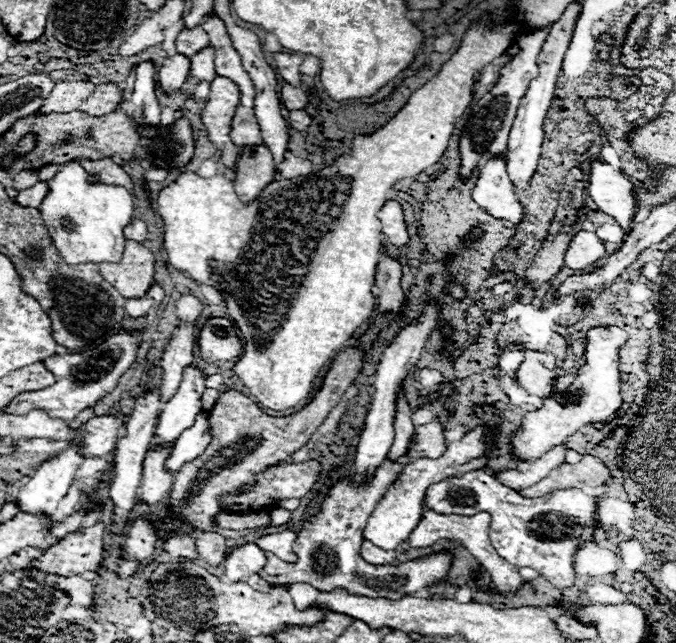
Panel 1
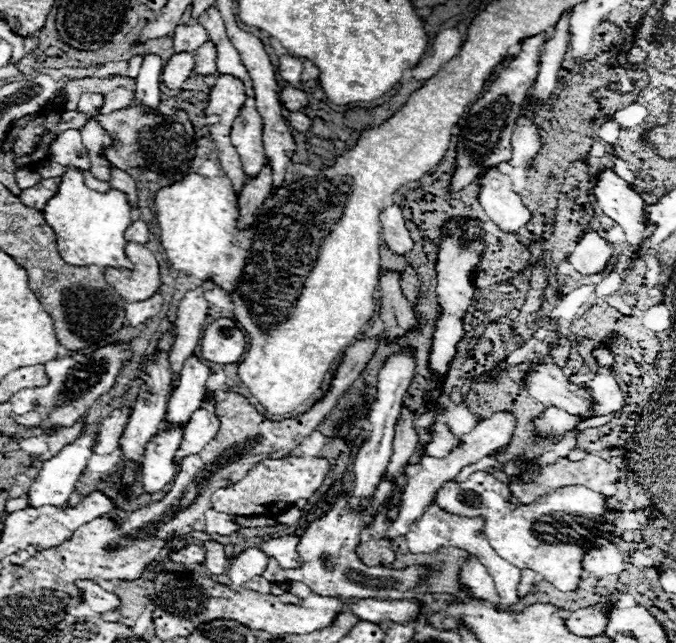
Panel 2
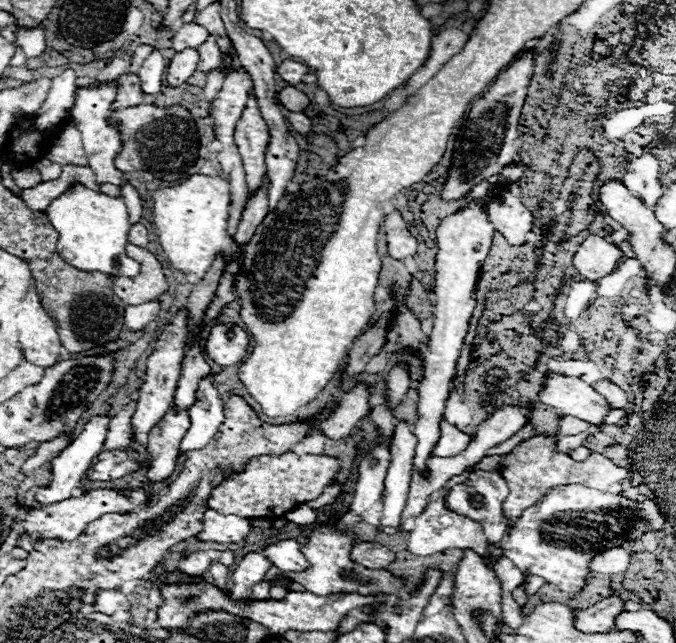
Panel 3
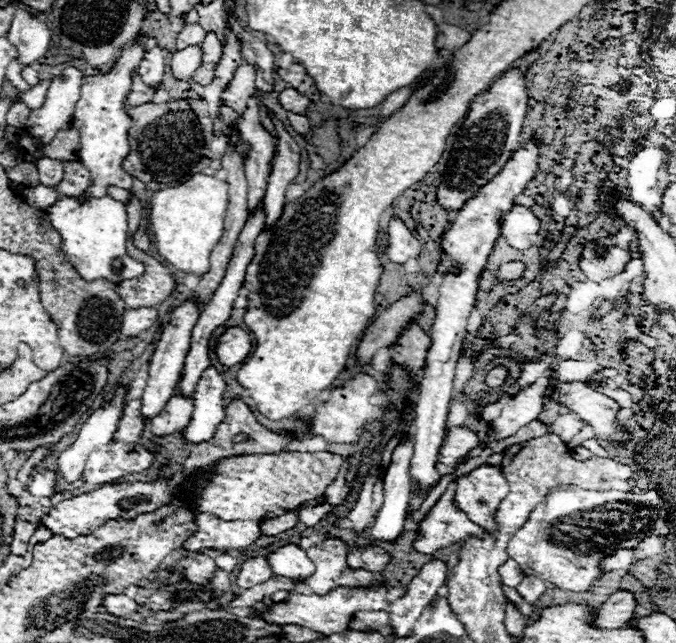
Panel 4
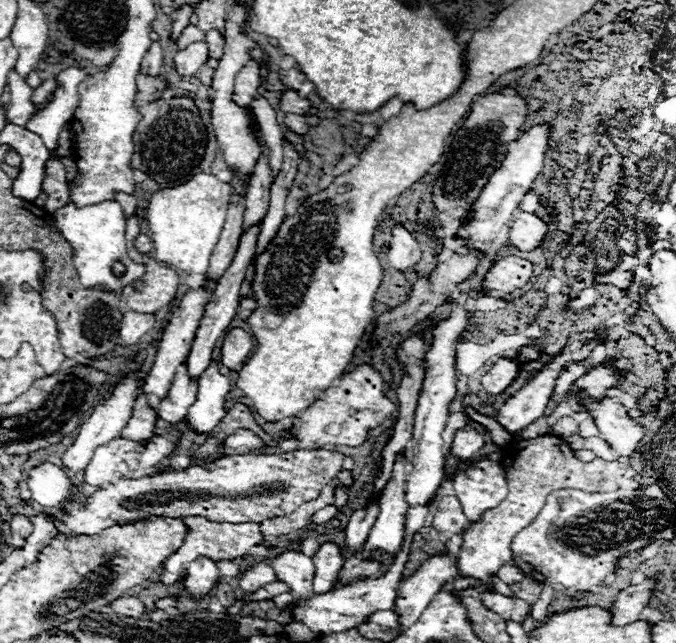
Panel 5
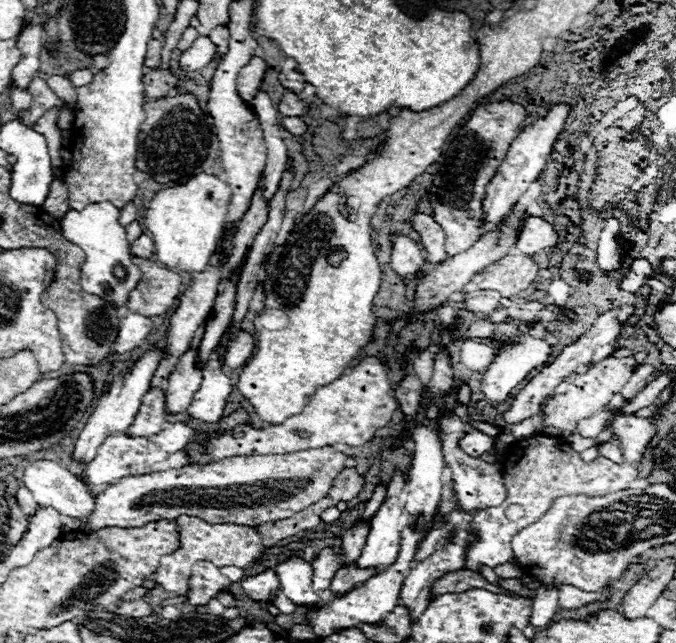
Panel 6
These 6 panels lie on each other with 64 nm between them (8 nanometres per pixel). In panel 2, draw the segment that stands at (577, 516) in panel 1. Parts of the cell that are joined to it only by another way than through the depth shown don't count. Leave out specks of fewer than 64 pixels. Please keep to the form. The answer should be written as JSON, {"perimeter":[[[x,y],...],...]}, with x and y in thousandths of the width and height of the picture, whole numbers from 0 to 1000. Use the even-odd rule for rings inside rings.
{"perimeter":[[[701,734],[692,747],[672,753],[672,759],[651,759],[642,768],[642,781],[666,799],[716,802],[725,849],[743,868],[769,886],[790,886],[831,921],[855,914],[864,858],[899,846],[905,834],[920,834],[923,824],[950,821],[938,796],[896,796],[896,774],[864,756],[834,756],[793,781],[769,784],[766,774],[757,771],[754,759],[722,734]],[[843,821],[858,821],[861,827],[849,830]]]}

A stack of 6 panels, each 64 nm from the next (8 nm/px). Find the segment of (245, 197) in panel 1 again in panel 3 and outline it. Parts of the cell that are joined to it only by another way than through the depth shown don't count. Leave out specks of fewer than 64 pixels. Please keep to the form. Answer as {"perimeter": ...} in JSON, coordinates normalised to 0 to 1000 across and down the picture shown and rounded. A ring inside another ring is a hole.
{"perimeter":[[[391,277],[391,289],[385,289],[385,295],[379,295],[379,302],[367,305],[364,320],[358,327],[355,345],[352,345],[352,358],[349,358],[349,376],[367,376],[379,358],[379,351],[391,342],[391,333],[396,330],[396,305],[393,299],[388,299],[388,292],[396,292],[396,277]]]}

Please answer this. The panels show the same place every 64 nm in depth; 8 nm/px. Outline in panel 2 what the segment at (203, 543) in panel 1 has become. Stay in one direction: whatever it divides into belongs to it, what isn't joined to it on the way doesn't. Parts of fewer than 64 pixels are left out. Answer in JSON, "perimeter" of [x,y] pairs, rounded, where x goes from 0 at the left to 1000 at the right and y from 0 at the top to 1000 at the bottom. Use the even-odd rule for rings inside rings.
{"perimeter":[[[308,840],[302,846],[302,855],[305,855],[305,868],[302,868],[302,877],[308,883],[308,890],[314,893],[328,893],[334,890],[337,883],[337,868],[331,862],[331,849],[325,843],[317,843],[317,840]]]}

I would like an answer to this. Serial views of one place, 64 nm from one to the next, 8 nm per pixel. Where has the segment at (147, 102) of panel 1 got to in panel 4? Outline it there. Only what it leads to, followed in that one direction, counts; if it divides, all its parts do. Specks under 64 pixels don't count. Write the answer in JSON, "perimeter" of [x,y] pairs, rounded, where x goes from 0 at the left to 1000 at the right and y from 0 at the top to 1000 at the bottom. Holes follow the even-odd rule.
{"perimeter":[[[234,72],[225,75],[213,87],[207,103],[201,106],[201,115],[210,118],[213,131],[219,131],[225,137],[237,137],[237,128],[240,128],[240,118],[243,118],[243,81]]]}

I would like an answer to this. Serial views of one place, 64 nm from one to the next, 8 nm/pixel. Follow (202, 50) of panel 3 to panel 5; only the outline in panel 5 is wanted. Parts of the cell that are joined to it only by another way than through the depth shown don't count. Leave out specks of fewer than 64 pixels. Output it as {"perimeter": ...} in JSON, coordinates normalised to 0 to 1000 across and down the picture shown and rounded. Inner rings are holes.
{"perimeter":[[[322,47],[305,50],[305,68],[308,68],[308,90],[322,93],[331,84],[331,56],[322,53]]]}

